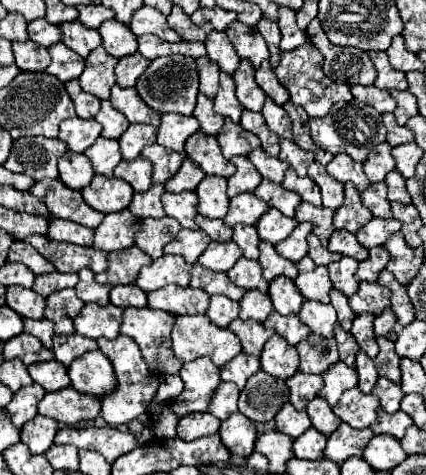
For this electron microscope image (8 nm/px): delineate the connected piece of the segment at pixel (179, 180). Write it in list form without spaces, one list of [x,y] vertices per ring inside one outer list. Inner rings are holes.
[[[183,155],[183,165],[181,165],[179,173],[177,173],[171,181],[167,181],[165,189],[167,189],[167,191],[175,191],[175,193],[193,191],[193,189],[197,189],[197,185],[203,181],[203,177],[205,177],[203,169],[201,169],[197,163],[193,163],[191,157]]]

